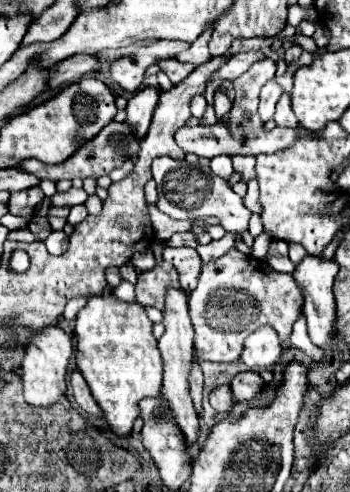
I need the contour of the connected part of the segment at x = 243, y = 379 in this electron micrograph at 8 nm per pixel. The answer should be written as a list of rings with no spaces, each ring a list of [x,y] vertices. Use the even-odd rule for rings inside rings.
[[[243,371],[243,373],[235,375],[235,379],[231,381],[229,387],[231,387],[231,395],[235,401],[247,401],[263,387],[263,381],[257,373]]]

